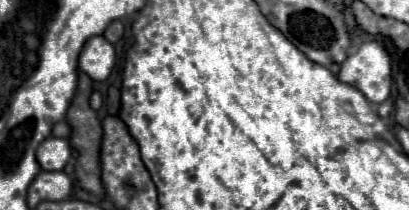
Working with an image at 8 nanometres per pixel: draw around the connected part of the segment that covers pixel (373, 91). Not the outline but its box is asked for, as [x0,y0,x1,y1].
[337,42,391,104]

